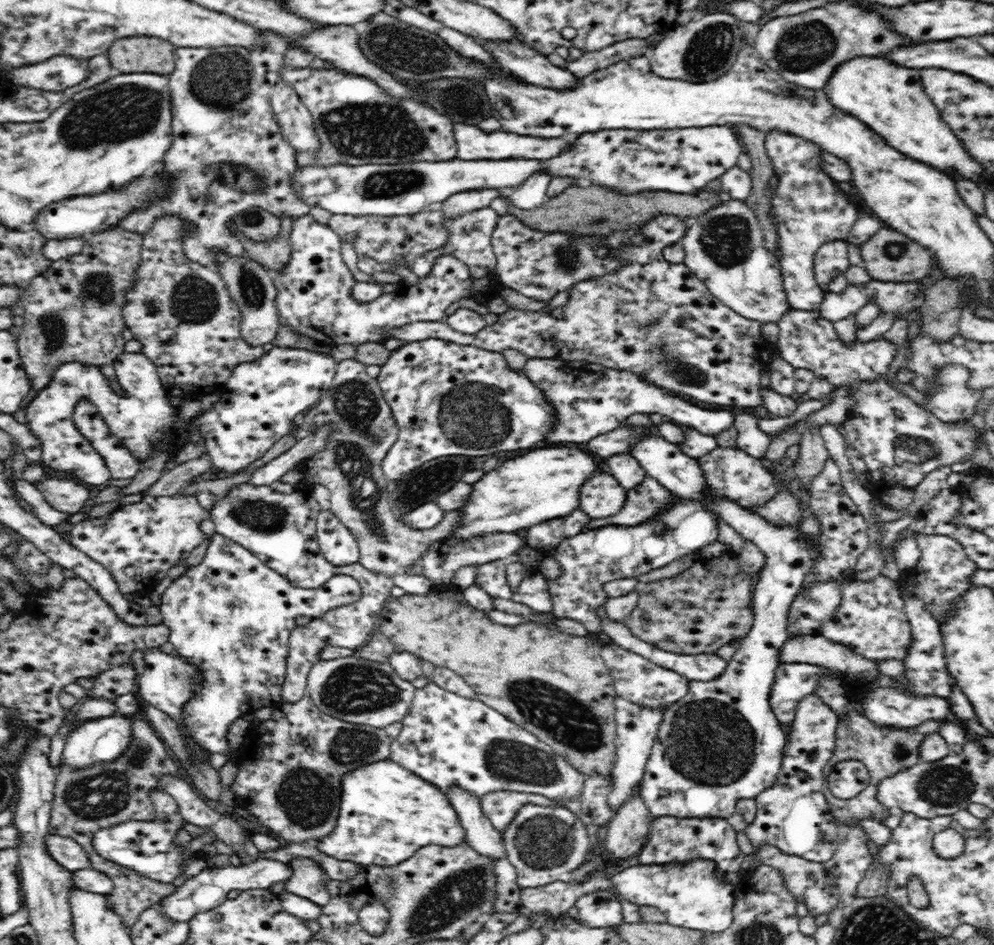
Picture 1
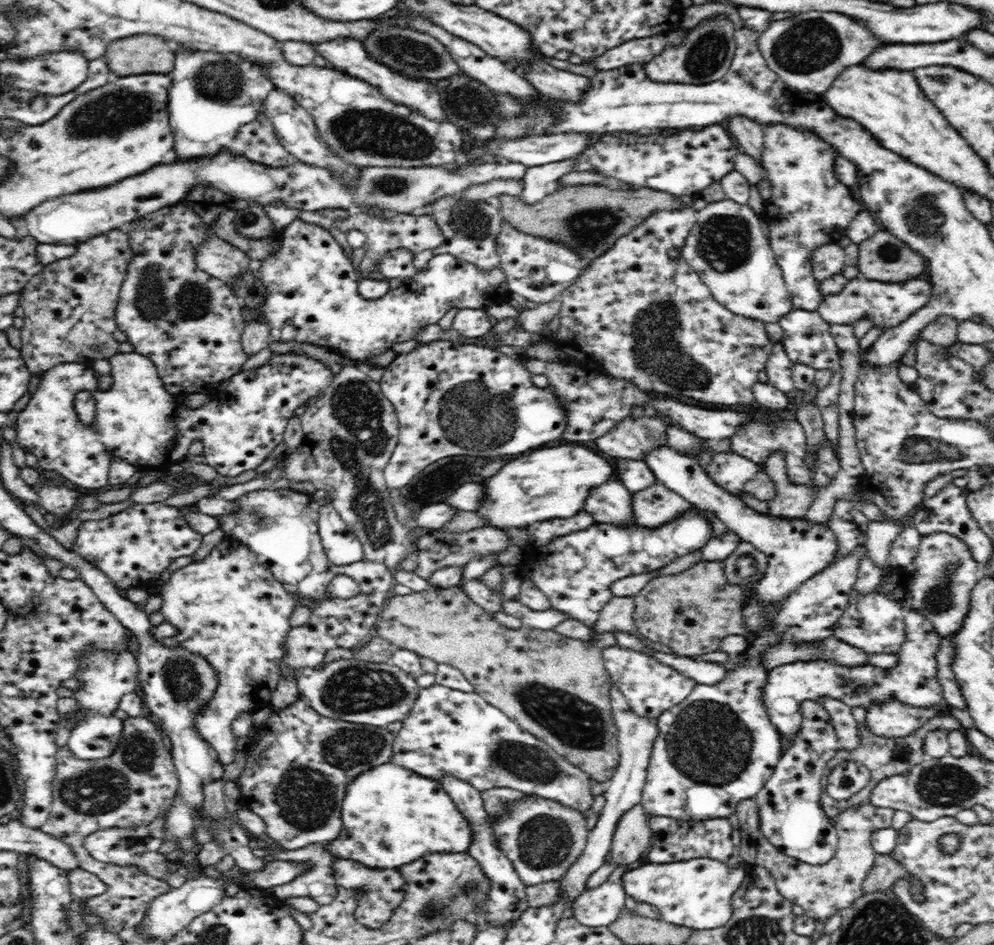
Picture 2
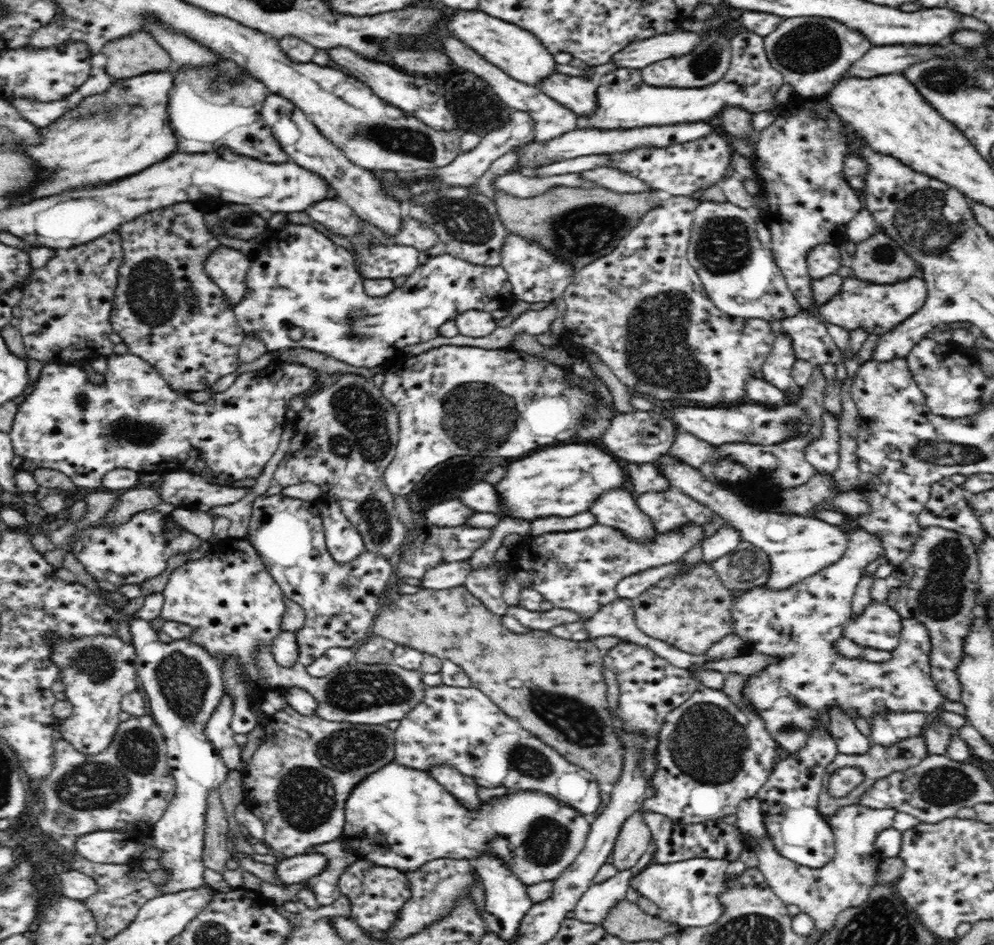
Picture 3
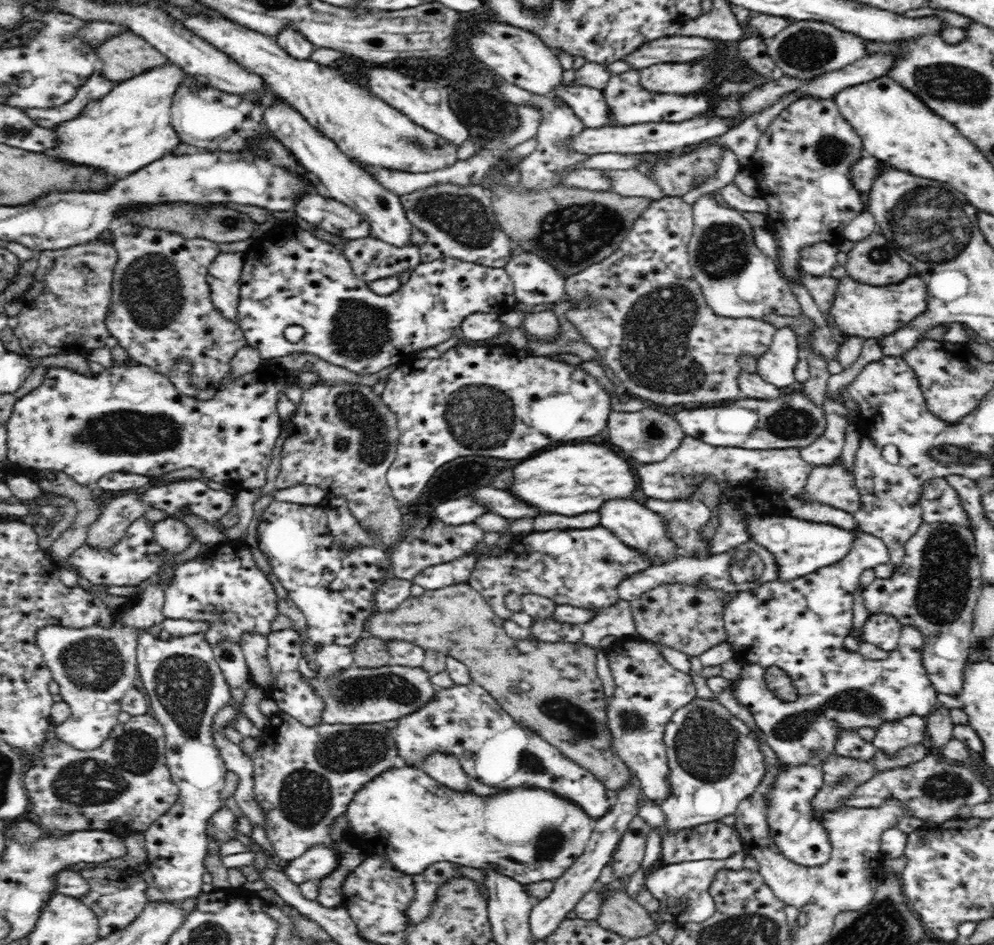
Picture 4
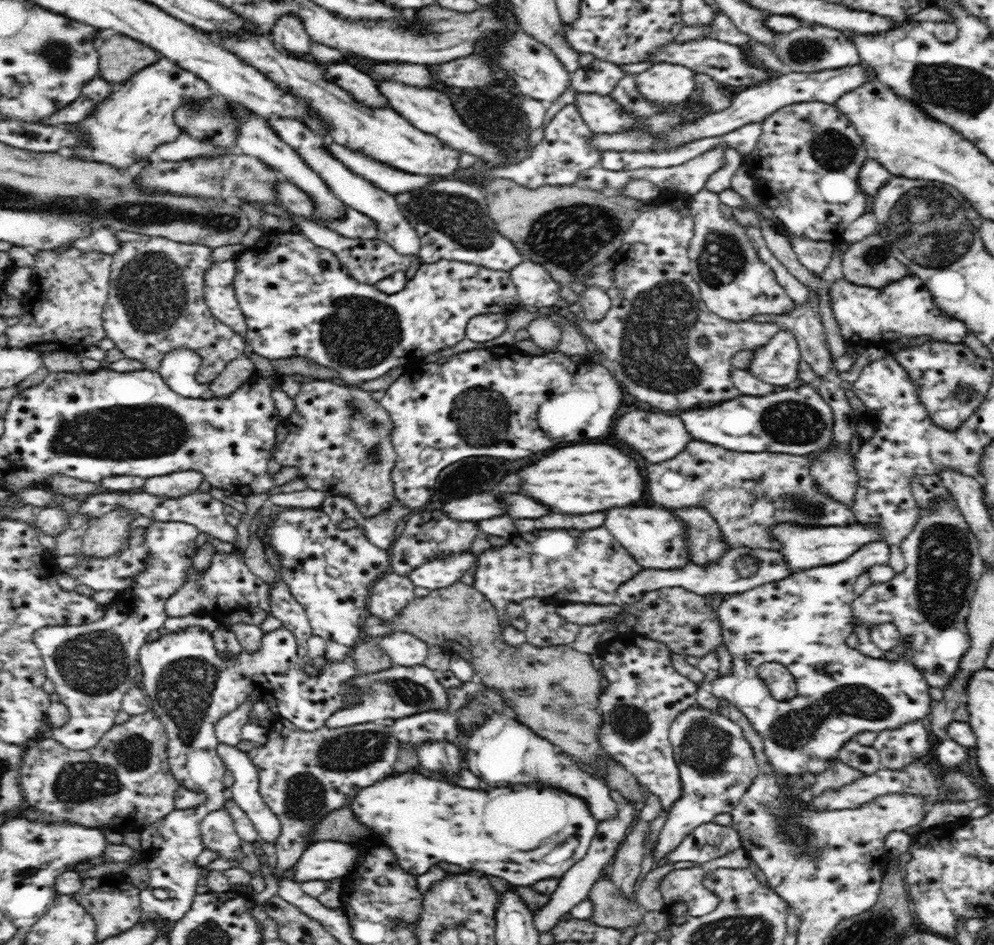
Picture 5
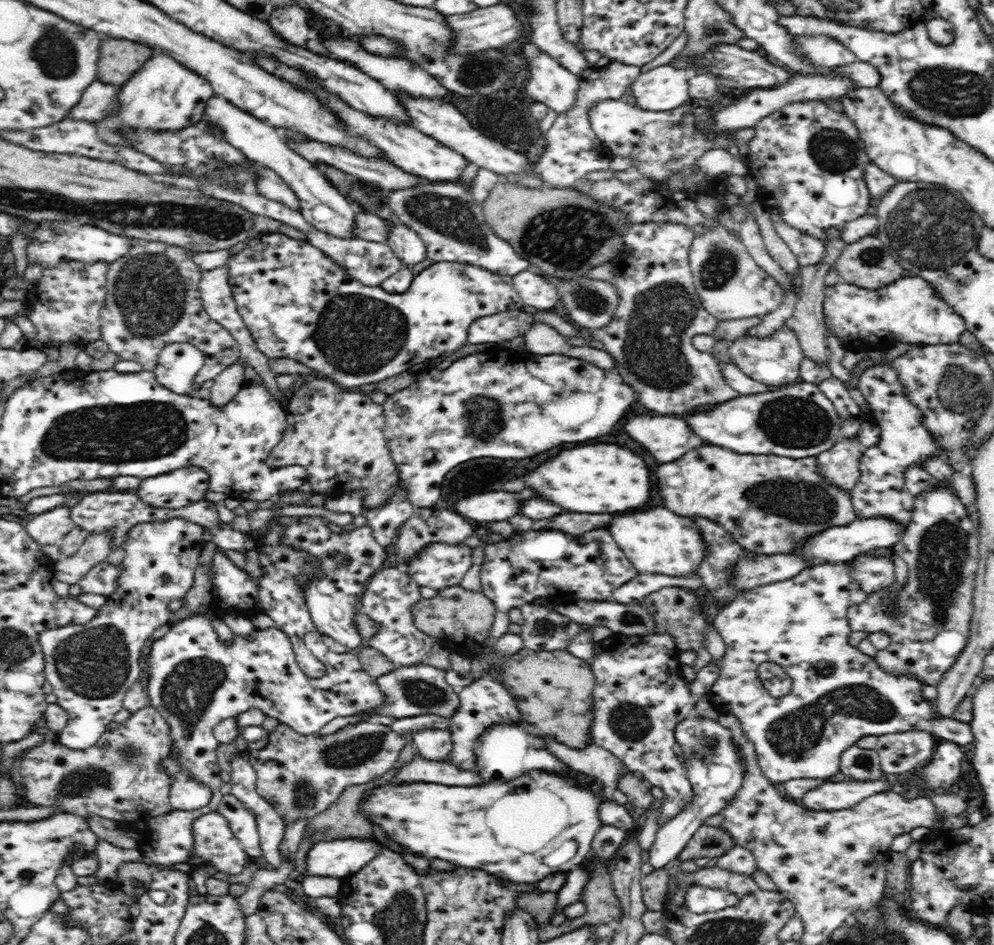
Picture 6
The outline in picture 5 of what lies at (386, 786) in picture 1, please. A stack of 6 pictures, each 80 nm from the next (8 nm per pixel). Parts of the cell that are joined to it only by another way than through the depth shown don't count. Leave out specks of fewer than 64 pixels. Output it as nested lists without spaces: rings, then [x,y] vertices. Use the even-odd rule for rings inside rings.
[[[407,772],[361,788],[354,796],[351,807],[357,819],[370,828],[370,843],[388,847],[396,855],[400,866],[410,874],[420,876],[438,862],[449,862],[458,864],[466,871],[498,876],[515,886],[533,886],[548,878],[560,879],[588,852],[597,834],[599,820],[594,818],[586,800],[561,788],[539,782],[511,786],[474,790]]]

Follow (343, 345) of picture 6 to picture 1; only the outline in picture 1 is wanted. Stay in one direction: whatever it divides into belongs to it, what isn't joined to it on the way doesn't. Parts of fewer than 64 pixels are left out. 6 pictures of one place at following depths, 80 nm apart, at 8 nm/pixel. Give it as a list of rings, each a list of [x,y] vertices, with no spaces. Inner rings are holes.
[[[307,214],[293,220],[290,236],[288,236],[290,254],[286,264],[282,266],[282,270],[268,269],[270,279],[276,285],[274,305],[278,309],[278,326],[290,327],[298,335],[308,336],[312,340],[331,346],[351,344],[356,348],[367,342],[384,344],[386,340],[391,338],[389,332],[396,327],[405,327],[407,324],[417,322],[444,321],[446,308],[450,304],[462,299],[473,299],[476,302],[487,304],[504,286],[496,274],[475,278],[467,264],[451,254],[442,254],[434,260],[430,272],[426,276],[418,278],[416,283],[400,285],[396,291],[382,293],[376,300],[360,302],[353,297],[352,288],[355,287],[357,281],[342,259],[342,242],[341,234],[334,232],[334,229],[329,225],[314,221]]]

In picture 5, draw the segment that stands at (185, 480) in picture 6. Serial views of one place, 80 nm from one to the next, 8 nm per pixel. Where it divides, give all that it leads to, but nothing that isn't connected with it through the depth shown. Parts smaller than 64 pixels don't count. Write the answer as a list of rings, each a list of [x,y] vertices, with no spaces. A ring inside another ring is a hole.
[[[194,469],[172,472],[165,476],[146,479],[145,484],[138,491],[162,499],[179,499],[196,492],[204,480],[204,475]]]

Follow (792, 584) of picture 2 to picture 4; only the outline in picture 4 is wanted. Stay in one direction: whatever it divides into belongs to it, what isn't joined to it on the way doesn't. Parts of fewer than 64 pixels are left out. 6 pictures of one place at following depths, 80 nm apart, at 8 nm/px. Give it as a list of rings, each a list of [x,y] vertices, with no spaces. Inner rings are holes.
[[[765,516],[747,522],[752,540],[775,556],[779,566],[780,580],[794,580],[818,568],[836,564],[852,550],[858,529],[846,530],[834,525],[808,522],[794,517]]]

